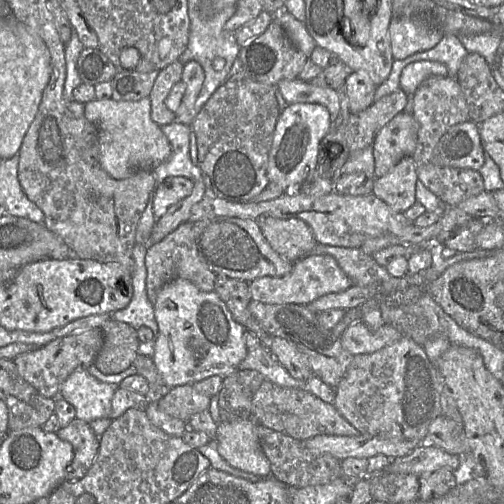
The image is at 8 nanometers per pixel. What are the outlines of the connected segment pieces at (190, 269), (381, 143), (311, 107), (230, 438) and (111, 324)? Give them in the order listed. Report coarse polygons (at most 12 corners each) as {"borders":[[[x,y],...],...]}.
{"borders":[[[184,222],[145,254],[146,289],[186,279],[214,291],[216,275],[197,252],[193,223]],[[402,111],[372,143],[375,177],[412,156],[418,129]],[[316,103],[281,111],[267,176],[297,192],[332,124]],[[252,419],[217,423],[227,463],[271,476]],[[108,319],[93,365],[118,374],[138,356],[137,330]]]}

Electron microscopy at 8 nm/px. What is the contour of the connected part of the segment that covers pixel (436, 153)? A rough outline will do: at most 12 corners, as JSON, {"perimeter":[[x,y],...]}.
{"perimeter":[[479,124],[450,127],[433,151],[439,166],[479,171]]}

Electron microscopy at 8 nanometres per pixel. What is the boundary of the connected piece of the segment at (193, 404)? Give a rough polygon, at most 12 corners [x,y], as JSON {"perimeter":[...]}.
{"perimeter":[[191,384],[172,387],[158,408],[187,423],[209,409]]}

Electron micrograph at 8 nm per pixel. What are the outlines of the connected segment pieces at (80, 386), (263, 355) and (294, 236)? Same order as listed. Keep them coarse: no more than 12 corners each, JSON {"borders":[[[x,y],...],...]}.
{"borders":[[[83,368],[62,383],[57,398],[89,424],[109,418],[114,385]],[[260,345],[248,350],[239,369],[256,370],[281,387],[307,390]],[[264,217],[272,249],[291,263],[317,244],[300,219]]]}

